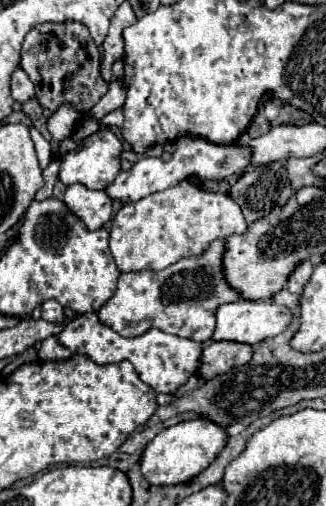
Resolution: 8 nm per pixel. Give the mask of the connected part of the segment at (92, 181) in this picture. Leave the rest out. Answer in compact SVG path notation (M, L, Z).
M99 130L95 134L91 134L89 138L81 140L77 150L69 152L59 168L59 180L69 186L69 184L85 184L85 188L93 188L93 190L105 190L117 176L117 172L121 170L119 166L119 154L121 154L121 142L117 140L117 136L109 130Z

